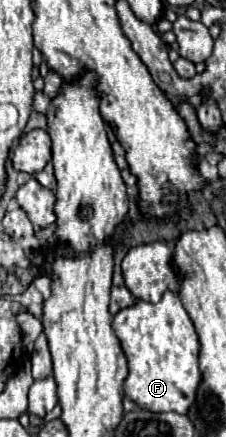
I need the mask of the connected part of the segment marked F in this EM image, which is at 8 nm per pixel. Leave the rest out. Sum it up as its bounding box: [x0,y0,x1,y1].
[112,292,202,414]

